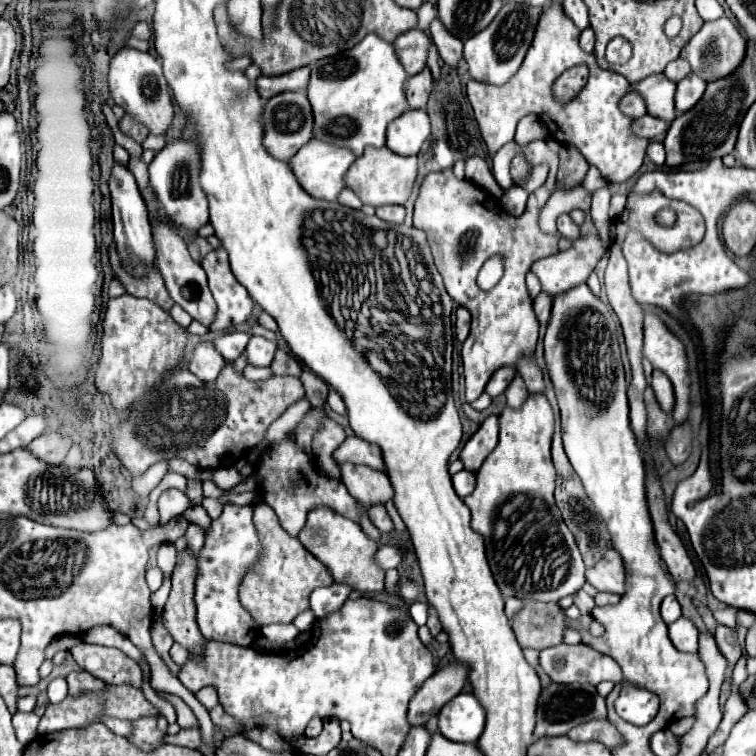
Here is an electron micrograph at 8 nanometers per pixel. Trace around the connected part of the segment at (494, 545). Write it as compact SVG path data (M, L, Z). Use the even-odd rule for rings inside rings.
M545 393L529 395L519 409L507 405L499 415L499 443L477 471L475 491L465 497L465 505L471 509L471 527L485 539L491 573L505 597L559 601L561 597L575 595L585 583L585 565L579 547L553 499L555 467L551 461L551 437L553 409Z

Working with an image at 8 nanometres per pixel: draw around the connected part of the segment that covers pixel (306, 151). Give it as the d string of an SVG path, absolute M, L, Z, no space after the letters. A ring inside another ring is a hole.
M311 139L303 149L299 149L291 159L289 165L293 173L299 177L299 183L303 189L315 197L315 199L325 199L325 201L337 201L339 193L345 189L345 173L349 165L355 161L355 155L351 149L343 149L337 145L327 145L325 141L315 141Z

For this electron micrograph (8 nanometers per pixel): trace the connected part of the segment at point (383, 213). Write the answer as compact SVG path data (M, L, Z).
M383 205L377 209L377 217L387 223L403 223L405 219L405 207L401 205Z

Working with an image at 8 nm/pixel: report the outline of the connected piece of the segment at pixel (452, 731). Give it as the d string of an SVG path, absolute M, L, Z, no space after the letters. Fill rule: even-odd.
M459 693L439 713L439 731L459 743L475 743L485 729L485 709L473 693Z

